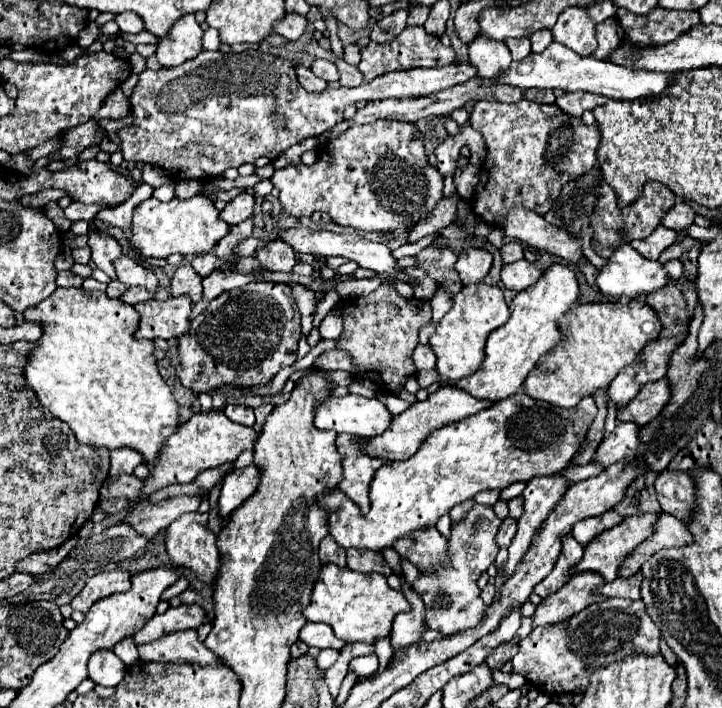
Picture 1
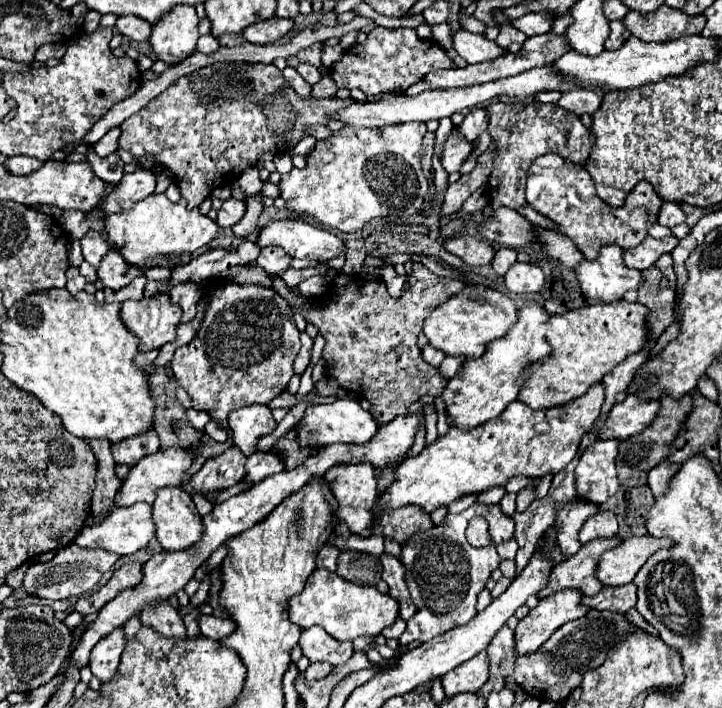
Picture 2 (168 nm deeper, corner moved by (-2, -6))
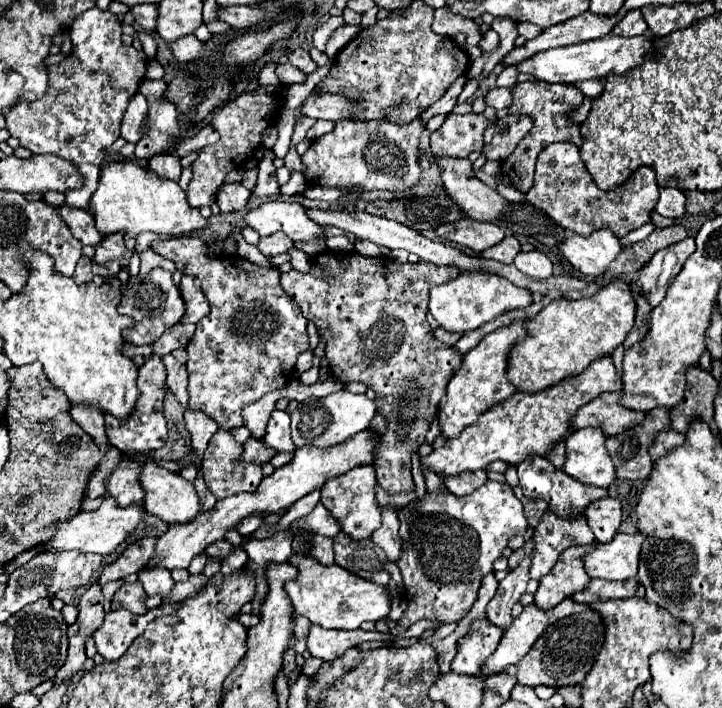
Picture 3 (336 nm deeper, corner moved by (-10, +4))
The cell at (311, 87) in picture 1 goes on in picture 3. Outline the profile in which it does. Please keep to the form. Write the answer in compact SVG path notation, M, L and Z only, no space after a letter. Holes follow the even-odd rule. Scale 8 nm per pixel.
M278 64L276 76L282 84L298 84L298 82L306 80L306 74L300 72L298 68L292 68L292 64Z

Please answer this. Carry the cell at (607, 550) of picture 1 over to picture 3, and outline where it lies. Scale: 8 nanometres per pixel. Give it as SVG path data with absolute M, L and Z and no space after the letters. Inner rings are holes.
M570 546L560 554L550 574L540 580L540 586L534 594L534 606L548 610L560 604L564 598L572 596L572 592L584 590L588 576L584 572L580 556L584 556L584 552L590 552L590 548L592 546Z

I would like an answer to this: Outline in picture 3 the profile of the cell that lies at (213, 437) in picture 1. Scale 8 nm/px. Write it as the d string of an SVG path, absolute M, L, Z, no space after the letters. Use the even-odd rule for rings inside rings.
M122 460L118 468L110 474L106 480L106 492L118 502L118 506L130 506L130 504L142 504L144 490L138 482L140 476L140 464L132 460Z

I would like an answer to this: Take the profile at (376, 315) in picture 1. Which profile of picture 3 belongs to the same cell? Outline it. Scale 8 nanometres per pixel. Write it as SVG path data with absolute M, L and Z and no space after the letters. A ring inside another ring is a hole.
M320 252L312 260L310 272L302 274L290 270L280 276L284 292L300 306L306 320L314 322L318 336L326 342L326 358L330 362L332 374L340 382L362 382L376 392L376 416L368 430L378 436L378 446L374 448L374 468L376 480L386 492L412 492L414 482L410 474L412 454L424 444L424 436L436 416L438 402L446 392L448 380L454 376L456 368L462 364L462 356L454 346L440 344L430 330L426 320L428 294L436 284L444 284L456 278L460 270L456 266L436 266L432 262L404 262L398 264L388 256L366 258L356 252Z

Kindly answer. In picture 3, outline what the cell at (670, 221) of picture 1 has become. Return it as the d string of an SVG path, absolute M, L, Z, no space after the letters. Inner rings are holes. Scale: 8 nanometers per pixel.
M660 188L660 200L654 210L666 218L680 218L684 214L686 198L678 188Z

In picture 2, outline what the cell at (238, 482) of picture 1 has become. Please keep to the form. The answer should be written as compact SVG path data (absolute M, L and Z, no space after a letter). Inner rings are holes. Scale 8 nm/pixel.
M256 452L256 454L248 456L244 482L254 486L254 484L262 482L266 476L278 474L282 470L284 470L284 464L280 462L280 458L276 454L272 454L272 452Z

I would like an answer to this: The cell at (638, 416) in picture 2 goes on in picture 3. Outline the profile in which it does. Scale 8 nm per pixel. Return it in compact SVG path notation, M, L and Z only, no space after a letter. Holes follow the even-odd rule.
M618 392L600 394L596 400L588 402L572 416L572 430L594 426L600 428L606 436L614 436L628 430L632 424L644 420L644 412L620 408L618 400L620 400Z

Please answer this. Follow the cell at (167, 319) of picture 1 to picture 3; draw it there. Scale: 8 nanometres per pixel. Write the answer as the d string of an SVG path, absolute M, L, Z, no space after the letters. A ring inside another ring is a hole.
M154 268L150 270L146 276L142 276L138 282L130 282L126 286L126 290L122 292L122 300L118 304L118 312L124 316L132 316L134 326L124 330L124 340L132 342L132 344L154 344L164 330L168 330L170 326L178 324L182 314L184 314L184 300L178 292L178 286L172 282L172 274L162 270L162 268Z

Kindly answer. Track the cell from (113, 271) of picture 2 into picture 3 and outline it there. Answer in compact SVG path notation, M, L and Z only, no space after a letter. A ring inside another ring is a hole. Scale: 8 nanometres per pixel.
M114 232L114 234L106 234L100 244L96 246L96 254L94 254L94 262L96 264L106 264L108 260L124 260L130 258L132 252L126 250L124 246L124 232Z

